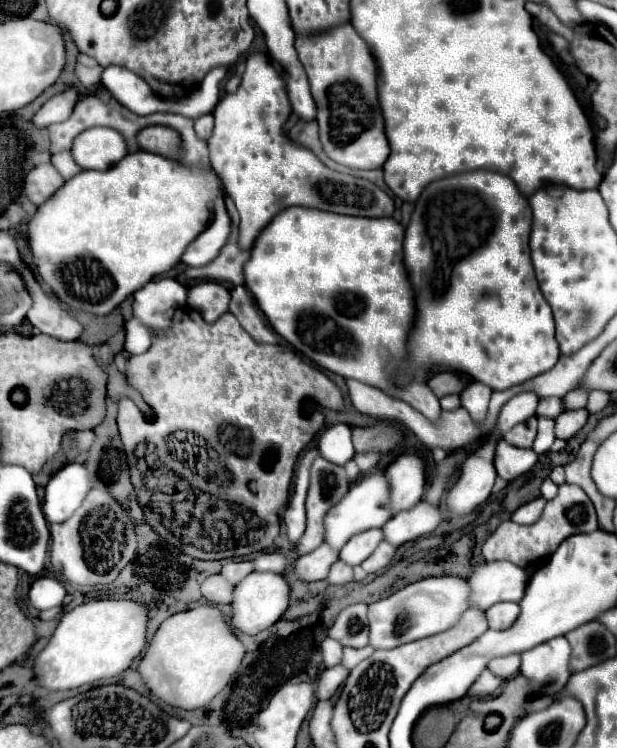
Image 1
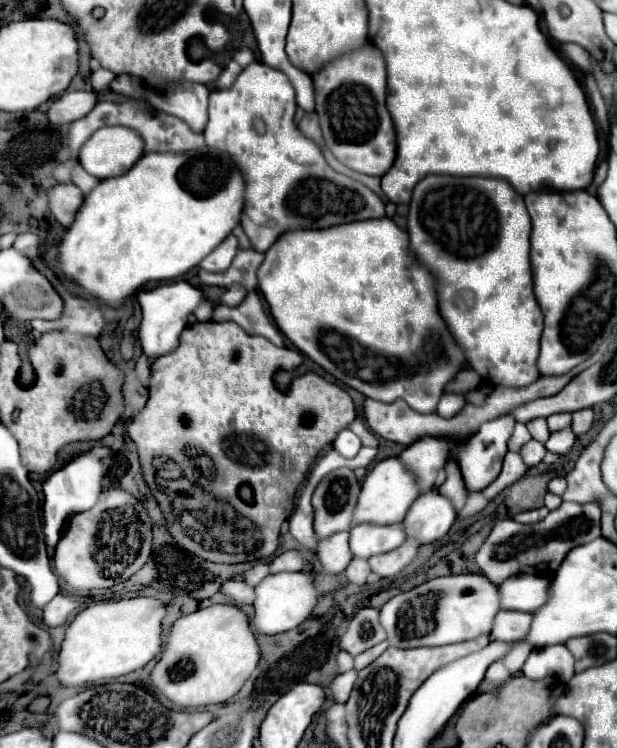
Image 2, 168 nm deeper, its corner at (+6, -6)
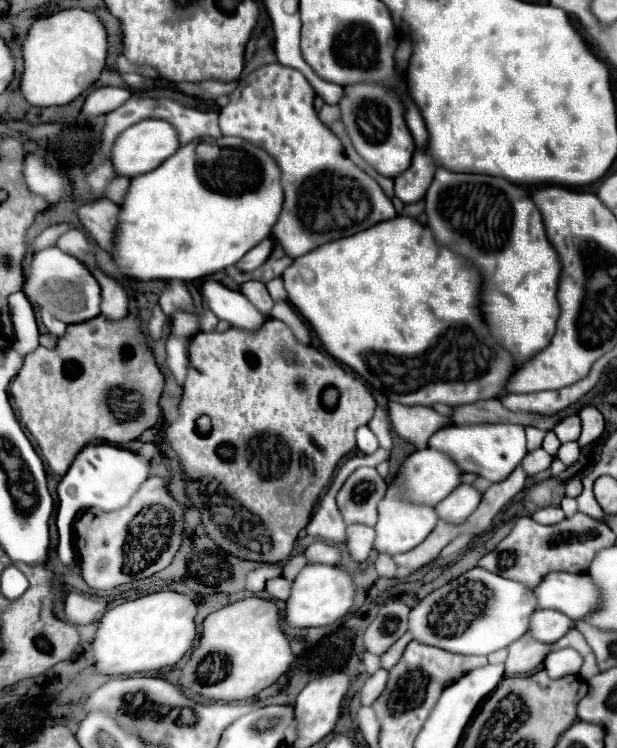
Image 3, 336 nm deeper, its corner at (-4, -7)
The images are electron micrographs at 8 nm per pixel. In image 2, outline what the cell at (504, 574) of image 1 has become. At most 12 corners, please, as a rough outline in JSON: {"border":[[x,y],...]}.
{"border":[[516,574],[498,584],[500,606],[532,612],[550,580]]}

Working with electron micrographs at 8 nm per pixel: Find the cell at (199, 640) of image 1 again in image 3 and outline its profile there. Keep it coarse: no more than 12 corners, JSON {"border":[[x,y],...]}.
{"border":[[270,599],[204,619],[180,685],[256,697],[294,663]]}

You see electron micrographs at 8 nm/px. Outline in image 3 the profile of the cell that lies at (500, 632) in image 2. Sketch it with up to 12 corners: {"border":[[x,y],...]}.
{"border":[[556,609],[532,615],[530,635],[556,643],[574,621]]}

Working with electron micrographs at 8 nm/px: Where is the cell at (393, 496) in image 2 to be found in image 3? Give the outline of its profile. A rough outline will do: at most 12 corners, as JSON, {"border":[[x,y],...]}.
{"border":[[420,449],[396,475],[408,501],[436,505],[462,483],[442,451]]}

